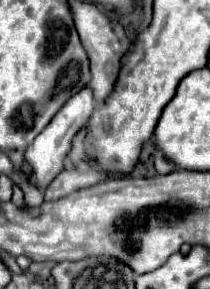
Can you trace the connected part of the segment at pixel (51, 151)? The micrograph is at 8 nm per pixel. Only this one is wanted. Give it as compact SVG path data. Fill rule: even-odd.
M81 90L79 94L75 94L73 98L67 100L67 104L63 106L63 110L59 110L55 114L55 118L45 126L45 130L33 140L33 144L27 146L25 150L25 160L31 164L33 168L33 174L27 176L27 180L37 186L37 188L45 188L61 170L63 170L63 164L65 164L65 156L67 156L67 150L71 148L71 142L75 138L75 134L83 128L83 124L91 118L93 114L93 108L95 108L95 100L93 100L93 94L91 90Z

